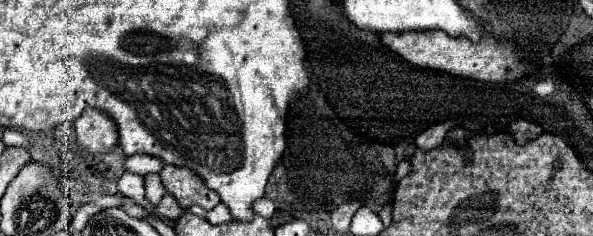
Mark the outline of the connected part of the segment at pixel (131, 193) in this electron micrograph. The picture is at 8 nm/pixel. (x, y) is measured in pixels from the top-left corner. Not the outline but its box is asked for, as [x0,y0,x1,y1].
[117,171,147,203]

